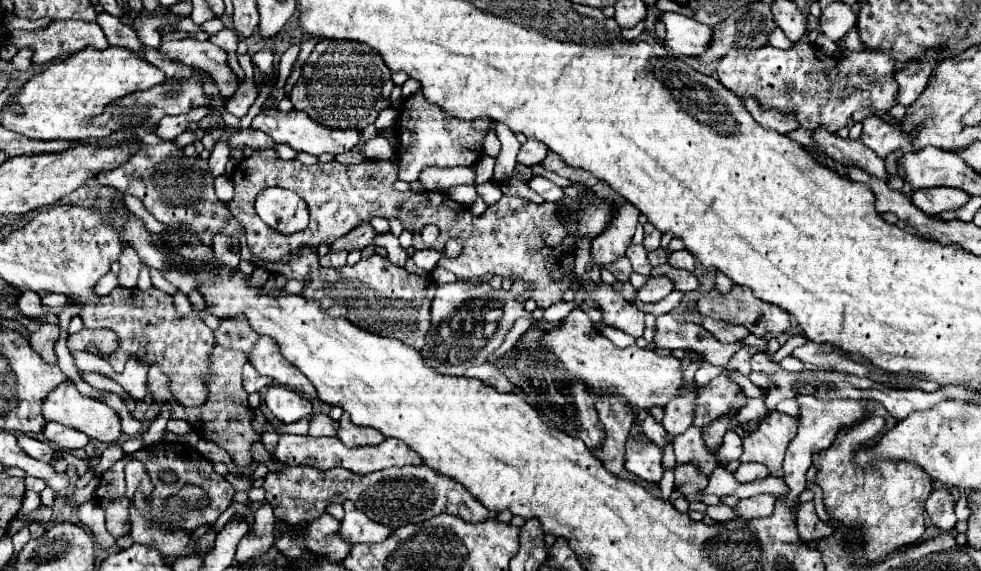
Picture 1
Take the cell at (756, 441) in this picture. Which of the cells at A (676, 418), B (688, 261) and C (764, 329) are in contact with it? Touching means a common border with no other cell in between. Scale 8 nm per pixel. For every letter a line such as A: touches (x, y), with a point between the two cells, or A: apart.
A: apart
B: apart
C: apart

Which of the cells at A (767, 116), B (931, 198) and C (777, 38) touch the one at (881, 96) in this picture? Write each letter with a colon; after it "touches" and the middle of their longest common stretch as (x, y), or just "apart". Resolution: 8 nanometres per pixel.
A: touches (772, 107)
B: apart
C: touches (779, 47)

